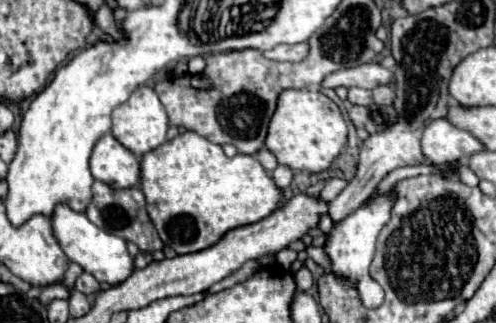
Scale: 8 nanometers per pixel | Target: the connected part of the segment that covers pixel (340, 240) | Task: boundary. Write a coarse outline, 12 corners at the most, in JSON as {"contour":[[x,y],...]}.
{"contour":[[395,187],[373,195],[327,233],[331,273],[365,307],[383,303],[371,277],[377,235]]}

